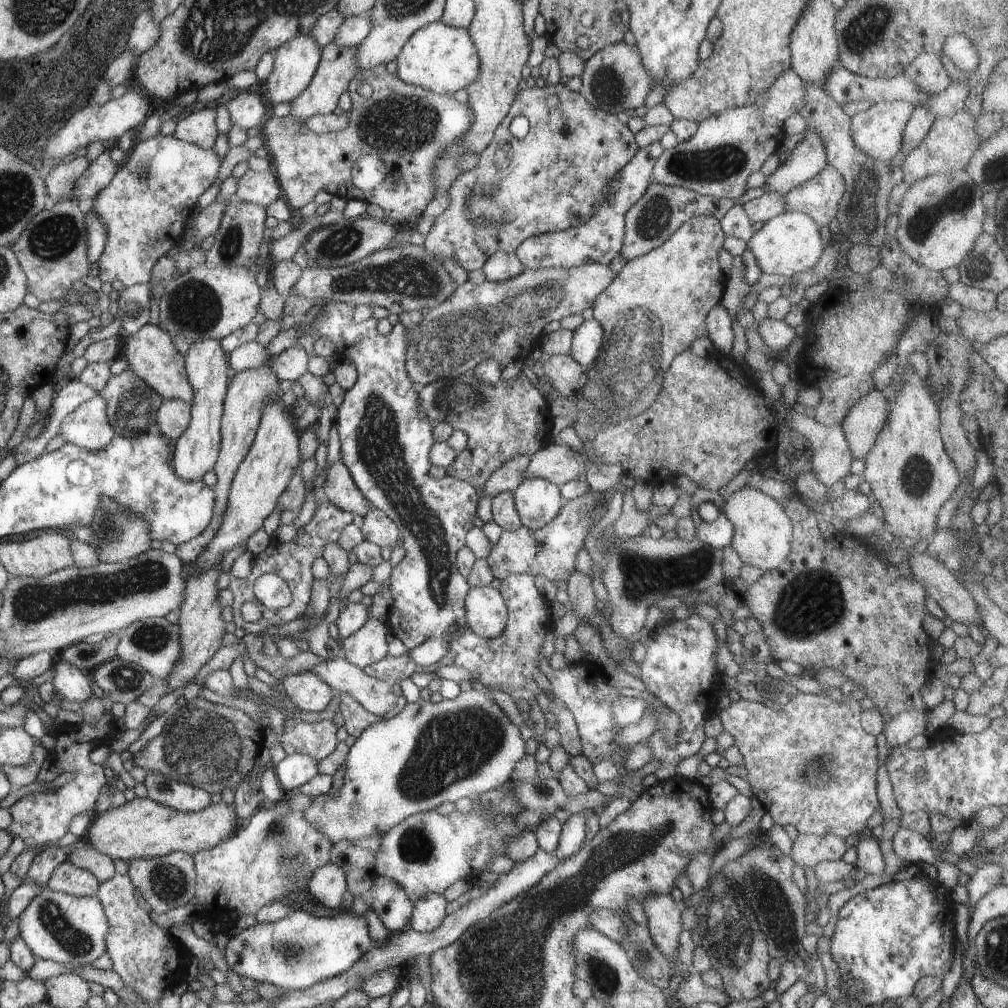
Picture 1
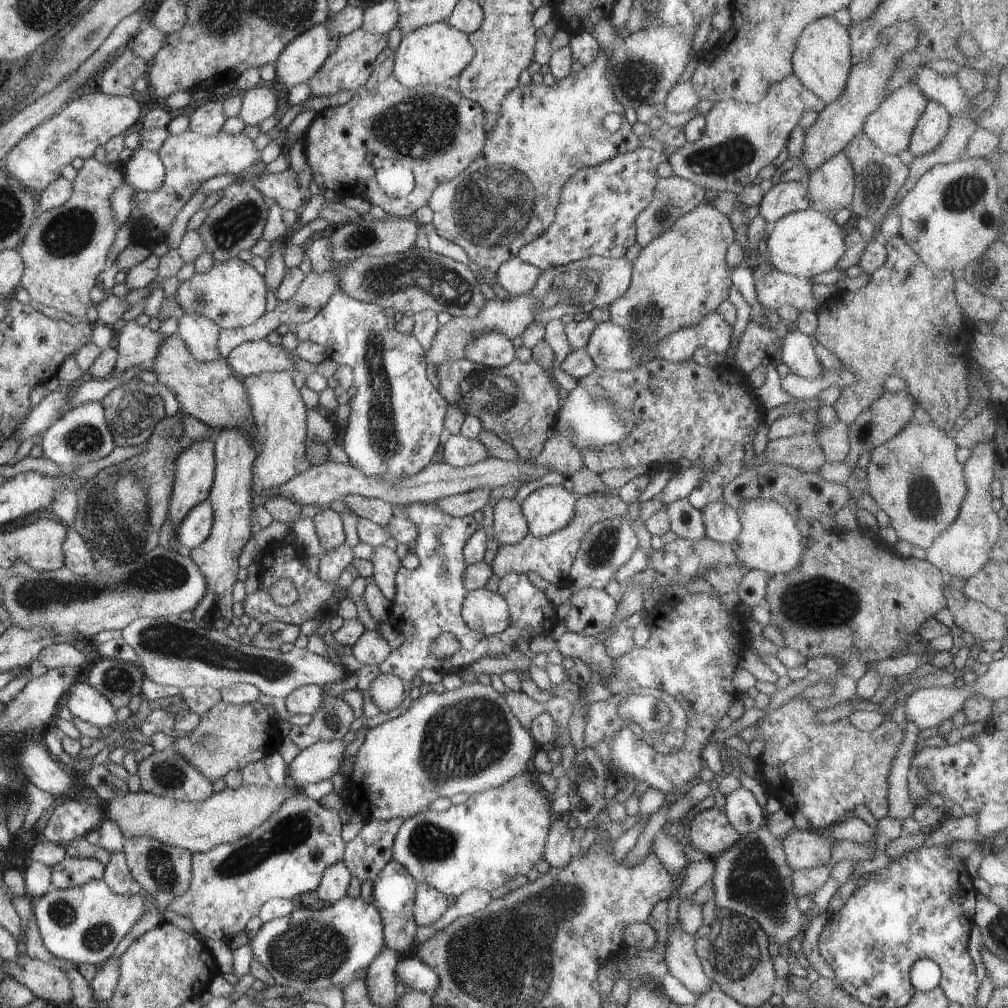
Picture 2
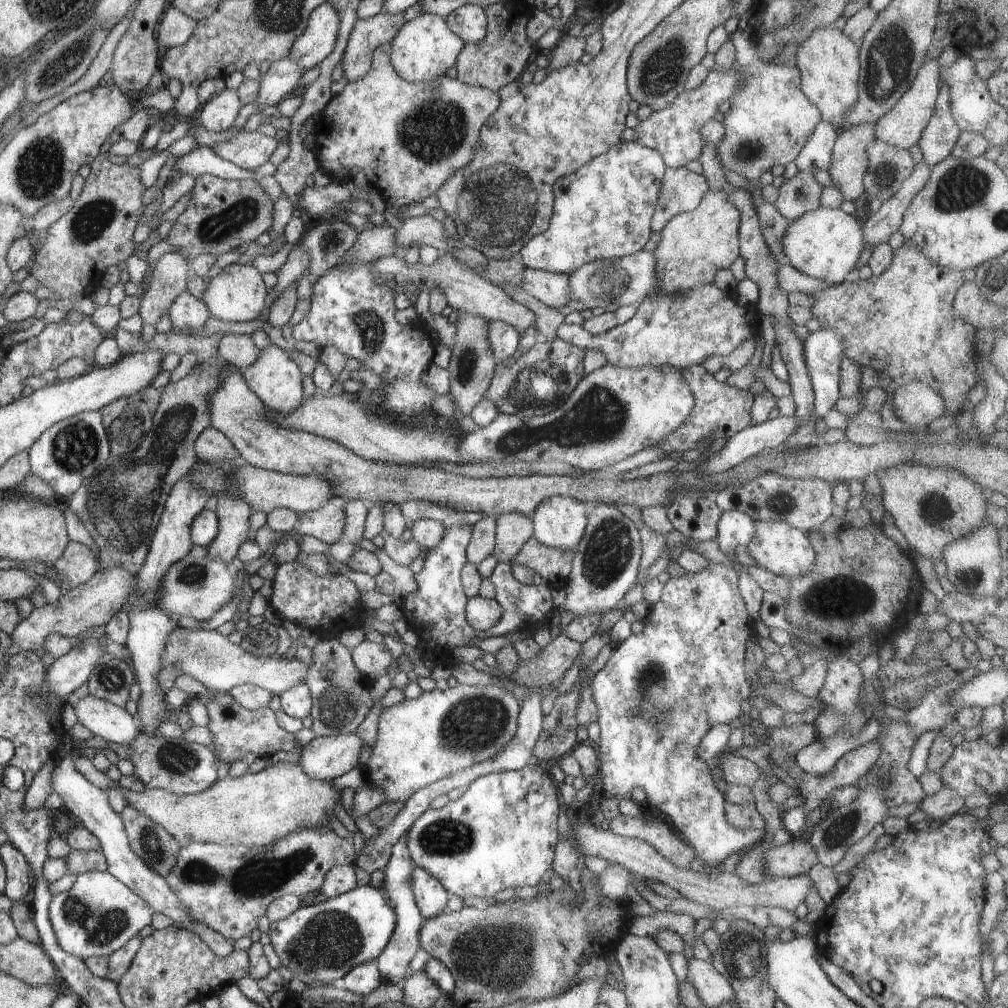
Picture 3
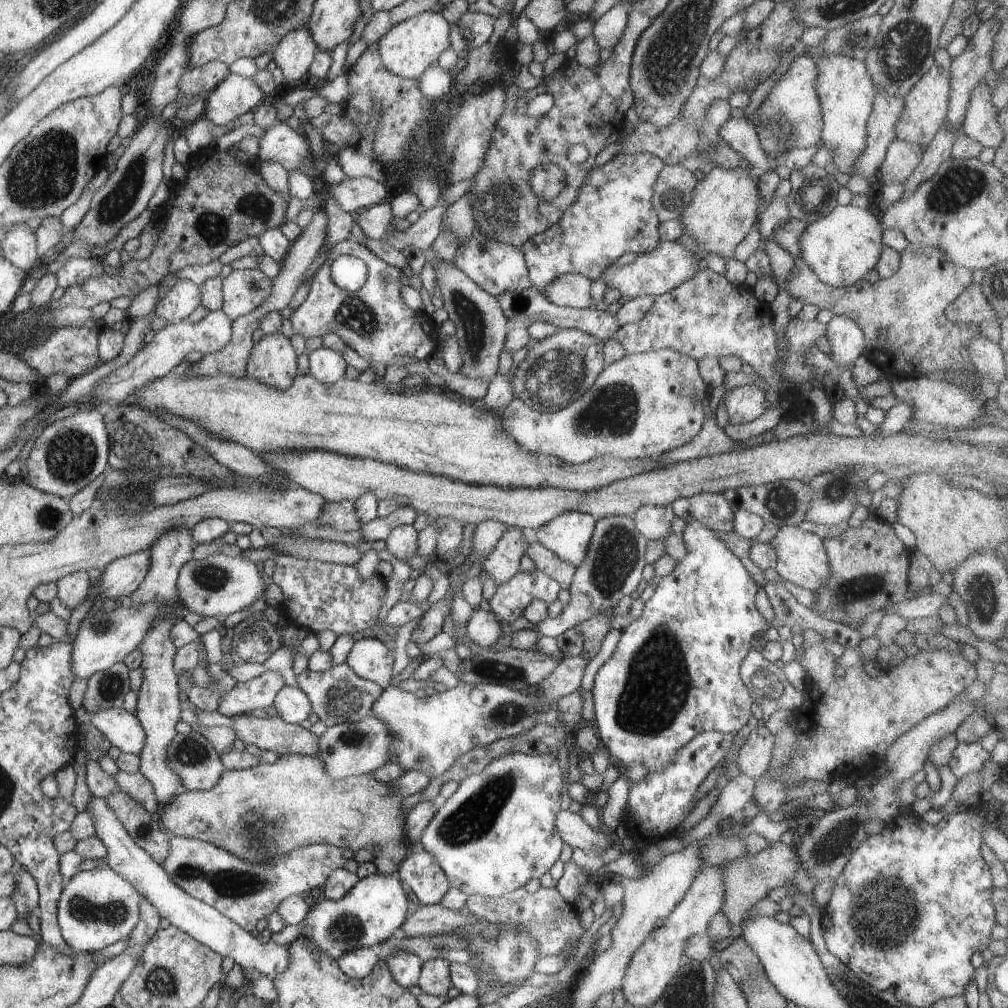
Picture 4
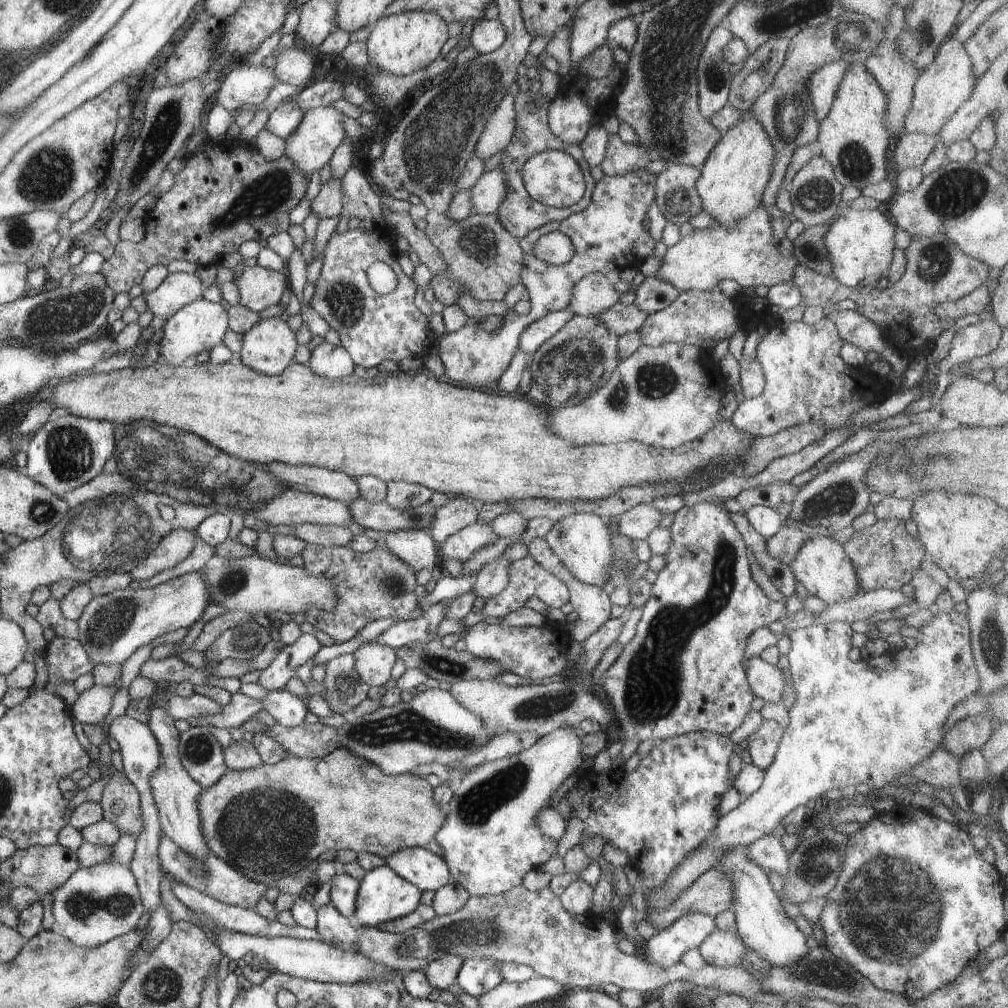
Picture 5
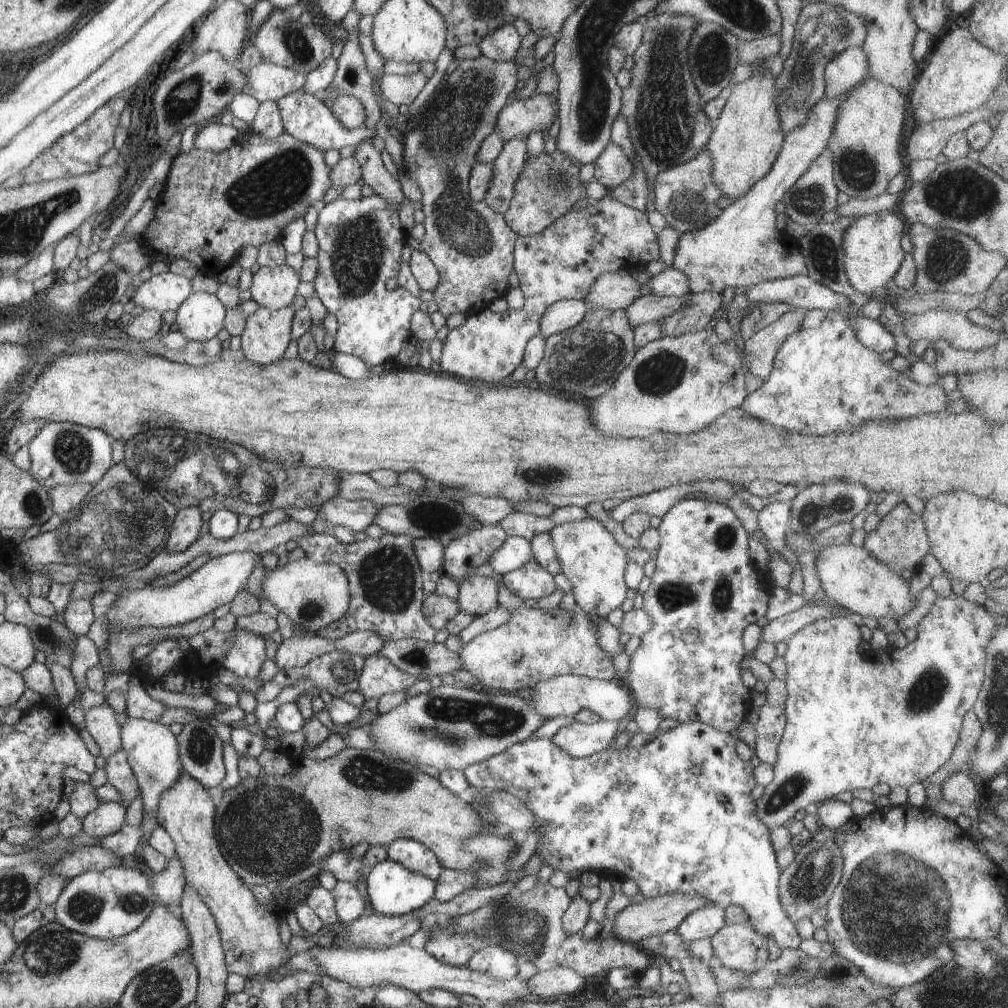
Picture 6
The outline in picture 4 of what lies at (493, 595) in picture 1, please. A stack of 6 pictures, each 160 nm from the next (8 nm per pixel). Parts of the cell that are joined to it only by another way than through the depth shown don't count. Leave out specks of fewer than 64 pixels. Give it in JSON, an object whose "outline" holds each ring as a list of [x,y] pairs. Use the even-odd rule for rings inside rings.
{"outline":[[[478,606],[473,607],[473,613],[465,626],[467,635],[484,649],[488,649],[502,638],[501,623],[492,611],[487,612]]]}

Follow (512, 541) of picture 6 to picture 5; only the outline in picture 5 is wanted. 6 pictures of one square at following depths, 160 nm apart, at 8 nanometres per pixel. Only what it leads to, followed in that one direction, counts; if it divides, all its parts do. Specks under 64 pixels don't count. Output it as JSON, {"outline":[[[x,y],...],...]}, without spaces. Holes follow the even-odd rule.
{"outline":[[[445,572],[443,577],[436,581],[434,590],[419,600],[419,606],[424,611],[440,601],[450,601],[465,592],[472,591],[475,578],[447,576]]]}

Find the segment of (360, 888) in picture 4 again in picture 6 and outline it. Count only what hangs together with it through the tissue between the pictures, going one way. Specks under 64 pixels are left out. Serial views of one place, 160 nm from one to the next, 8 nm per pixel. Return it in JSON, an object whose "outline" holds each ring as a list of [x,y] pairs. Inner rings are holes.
{"outline":[[[385,859],[383,862],[378,862],[376,866],[367,871],[365,879],[366,894],[374,908],[375,915],[404,916],[418,911],[432,898],[435,898],[437,880],[408,870],[406,866],[392,862],[392,860]]]}

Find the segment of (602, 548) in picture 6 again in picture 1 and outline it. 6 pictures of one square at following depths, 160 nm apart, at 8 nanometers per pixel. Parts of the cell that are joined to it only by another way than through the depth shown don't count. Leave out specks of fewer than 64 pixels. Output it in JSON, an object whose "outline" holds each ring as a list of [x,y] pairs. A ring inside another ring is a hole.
{"outline":[[[524,477],[513,499],[521,523],[533,531],[546,526],[564,505],[559,485],[536,477]]]}

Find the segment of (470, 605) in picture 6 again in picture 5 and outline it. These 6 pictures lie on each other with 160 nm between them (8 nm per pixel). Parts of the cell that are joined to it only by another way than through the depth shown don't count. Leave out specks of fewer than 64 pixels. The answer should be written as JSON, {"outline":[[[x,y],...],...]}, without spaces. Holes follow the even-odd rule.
{"outline":[[[502,554],[501,557],[490,561],[478,574],[475,574],[473,590],[477,597],[492,598],[509,583],[509,558]]]}

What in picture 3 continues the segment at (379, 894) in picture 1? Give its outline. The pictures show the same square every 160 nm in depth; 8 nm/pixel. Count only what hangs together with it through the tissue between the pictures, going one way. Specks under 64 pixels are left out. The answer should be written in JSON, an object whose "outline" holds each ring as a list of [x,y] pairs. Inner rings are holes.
{"outline":[[[408,834],[400,836],[400,840],[392,846],[391,858],[384,870],[384,894],[388,898],[388,902],[394,906],[396,912],[396,928],[386,944],[382,954],[378,956],[377,968],[381,976],[381,980],[390,985],[399,985],[408,978],[410,972],[410,964],[414,960],[416,954],[420,950],[419,933],[425,919],[420,915],[417,904],[415,903],[414,894],[412,892],[412,872],[414,872],[414,864],[410,858],[410,846],[407,842]]]}

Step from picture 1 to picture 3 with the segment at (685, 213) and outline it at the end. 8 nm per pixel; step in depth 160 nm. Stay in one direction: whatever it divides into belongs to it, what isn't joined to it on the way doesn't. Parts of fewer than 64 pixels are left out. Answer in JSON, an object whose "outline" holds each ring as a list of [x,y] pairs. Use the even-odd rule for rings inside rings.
{"outline":[[[686,167],[667,168],[652,216],[652,231],[661,232],[674,216],[698,208],[708,190],[703,175],[694,174]]]}

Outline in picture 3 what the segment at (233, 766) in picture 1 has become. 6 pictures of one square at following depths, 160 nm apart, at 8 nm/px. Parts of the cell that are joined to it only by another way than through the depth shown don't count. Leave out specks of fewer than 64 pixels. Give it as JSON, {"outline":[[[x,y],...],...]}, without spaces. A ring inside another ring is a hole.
{"outline":[[[208,690],[212,698],[206,702],[210,723],[208,724],[209,732],[214,736],[214,746],[211,747],[214,752],[215,760],[224,760],[232,765],[232,762],[243,760],[246,754],[256,754],[256,757],[269,758],[277,752],[299,752],[302,749],[296,740],[294,734],[286,732],[278,726],[275,720],[275,712],[269,707],[256,710],[247,710],[233,698],[230,692],[216,692]]]}

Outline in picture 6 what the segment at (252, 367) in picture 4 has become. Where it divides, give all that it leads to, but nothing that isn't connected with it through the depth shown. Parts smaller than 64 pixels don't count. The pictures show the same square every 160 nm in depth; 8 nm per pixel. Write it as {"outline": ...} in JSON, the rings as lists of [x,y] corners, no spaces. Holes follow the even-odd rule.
{"outline":[[[260,306],[254,314],[247,316],[246,328],[242,332],[242,348],[240,355],[260,365],[279,362],[286,349],[289,347],[292,336],[292,321],[295,311],[292,306],[282,308],[281,310],[269,310],[264,306]]]}

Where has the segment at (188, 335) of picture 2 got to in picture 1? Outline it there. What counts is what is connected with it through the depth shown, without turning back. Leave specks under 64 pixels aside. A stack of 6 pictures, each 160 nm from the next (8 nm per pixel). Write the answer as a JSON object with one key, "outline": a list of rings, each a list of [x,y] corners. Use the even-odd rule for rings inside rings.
{"outline":[[[202,339],[190,343],[185,358],[185,369],[193,388],[191,419],[188,428],[175,439],[175,449],[171,465],[176,473],[187,481],[203,480],[204,474],[216,468],[221,452],[221,418],[224,402],[228,394],[228,354],[218,339]]]}

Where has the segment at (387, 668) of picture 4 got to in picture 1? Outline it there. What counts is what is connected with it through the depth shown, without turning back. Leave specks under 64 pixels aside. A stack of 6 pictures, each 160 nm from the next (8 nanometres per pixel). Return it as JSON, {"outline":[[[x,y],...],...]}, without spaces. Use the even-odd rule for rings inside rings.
{"outline":[[[369,618],[366,624],[349,637],[340,640],[343,657],[350,663],[364,668],[388,655],[386,636],[389,630],[383,622]]]}

